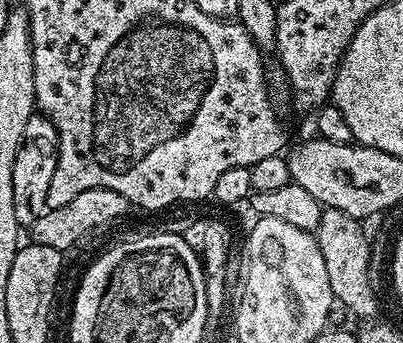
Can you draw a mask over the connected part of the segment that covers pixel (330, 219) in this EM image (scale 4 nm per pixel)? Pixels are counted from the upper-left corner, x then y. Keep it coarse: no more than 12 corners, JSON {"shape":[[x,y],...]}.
{"shape":[[322,211],[314,233],[335,301],[375,319],[361,221]]}

